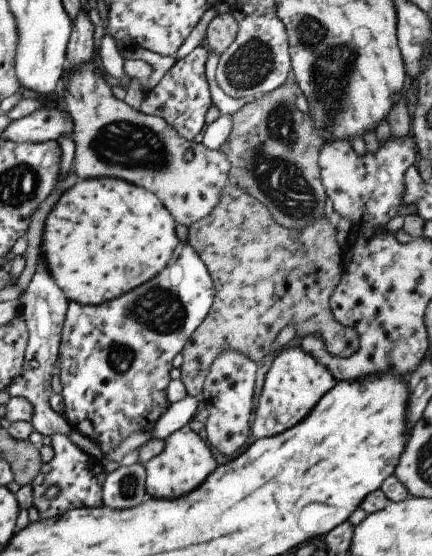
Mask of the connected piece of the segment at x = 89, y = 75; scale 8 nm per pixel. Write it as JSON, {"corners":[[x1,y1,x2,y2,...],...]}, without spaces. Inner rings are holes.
{"corners":[[92,58,73,71,65,69,59,82,65,110,73,119,78,179,117,177,144,187,164,203,177,224,189,227,207,217,217,207,223,187,229,184,231,164,227,156,222,150,213,151,195,140,187,141,162,117,145,114,117,99,105,78,96,58],[187,151,193,151,189,161,185,159]]}

